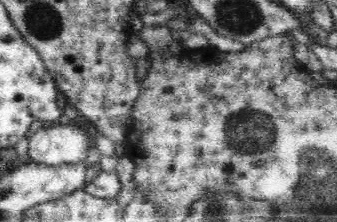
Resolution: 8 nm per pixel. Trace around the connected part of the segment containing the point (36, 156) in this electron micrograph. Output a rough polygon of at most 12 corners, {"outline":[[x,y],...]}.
{"outline":[[75,122],[37,125],[31,162],[57,166],[83,162],[93,137]]}

